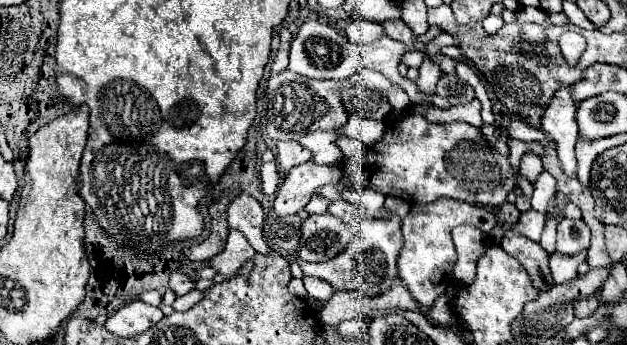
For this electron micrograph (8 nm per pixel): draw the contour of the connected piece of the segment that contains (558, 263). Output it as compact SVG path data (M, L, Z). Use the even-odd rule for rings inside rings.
M554 251L550 255L550 271L552 271L554 283L564 283L564 281L570 281L572 277L576 277L576 267L582 261L586 261L586 253L588 251L580 251L576 255L562 255L562 253Z

